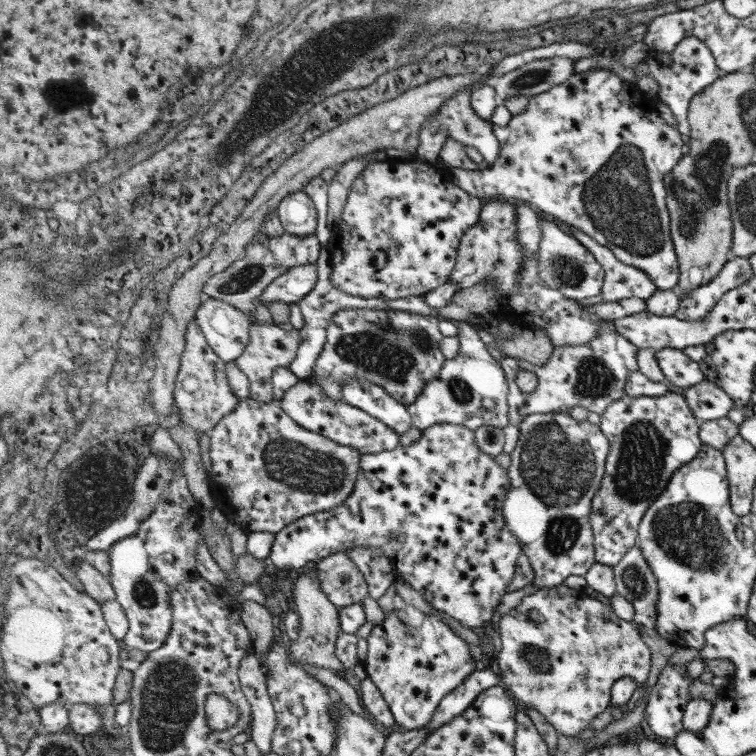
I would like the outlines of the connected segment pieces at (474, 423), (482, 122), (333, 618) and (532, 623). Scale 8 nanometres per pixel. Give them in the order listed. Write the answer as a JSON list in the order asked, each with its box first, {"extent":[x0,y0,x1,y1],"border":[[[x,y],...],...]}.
[{"extent":[408,322,509,431],"border":[[[459,322],[457,336],[460,340],[458,354],[447,359],[440,377],[429,382],[421,397],[408,407],[413,416],[414,428],[421,431],[432,429],[443,423],[466,426],[477,431],[481,426],[495,426],[505,429],[509,426],[509,384],[504,367],[489,354],[485,342],[475,333],[475,326]]]},{"extent":[434,89,502,165],"border":[[[465,89],[449,97],[434,118],[446,126],[449,138],[477,148],[492,165],[499,158],[502,144],[490,121],[481,118],[472,107],[472,91]]]},{"extent":[288,563,347,675],"border":[[[318,563],[314,565],[315,568],[309,568],[293,585],[294,604],[301,619],[302,629],[299,638],[290,644],[288,657],[297,665],[312,664],[329,668],[341,675],[347,666],[337,656],[337,642],[342,629],[340,609],[324,591],[320,583]]]},{"extent":[495,584,651,739],"border":[[[567,584],[551,588],[540,587],[533,594],[525,596],[519,606],[516,606],[513,610],[502,613],[499,626],[502,649],[500,653],[496,655],[495,659],[500,669],[502,682],[504,682],[517,699],[525,704],[527,709],[534,708],[538,710],[559,733],[571,736],[575,739],[577,739],[576,736],[581,730],[587,730],[587,728],[592,726],[594,718],[599,717],[601,713],[611,708],[612,688],[617,681],[620,681],[621,678],[631,677],[637,682],[644,684],[645,680],[649,678],[649,672],[651,672],[651,650],[649,650],[649,646],[643,642],[643,638],[641,638],[639,630],[635,627],[635,623],[622,619],[611,605],[605,604],[598,598],[595,598],[586,588],[569,588]]]}]

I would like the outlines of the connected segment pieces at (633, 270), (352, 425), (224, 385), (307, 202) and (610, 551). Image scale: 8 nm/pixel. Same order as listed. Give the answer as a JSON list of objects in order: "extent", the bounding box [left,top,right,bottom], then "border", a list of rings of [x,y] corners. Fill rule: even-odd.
[{"extent":[569,225,657,302],"border":[[[569,225],[571,234],[578,238],[604,266],[606,275],[602,298],[607,302],[617,302],[625,298],[641,298],[648,301],[657,291],[657,285],[640,268],[621,262],[612,250],[603,246],[585,231]]]},{"extent":[279,379,401,455],"border":[[[310,379],[289,390],[279,404],[287,415],[291,415],[301,424],[301,427],[324,435],[341,445],[352,447],[362,455],[391,451],[401,445],[400,435],[393,428],[389,428],[385,422],[381,422],[381,419],[373,418],[371,414],[365,413],[365,410],[359,410],[344,400],[333,402],[325,394],[325,390]]]},{"extent":[175,320,240,432],"border":[[[195,320],[191,321],[186,332],[186,349],[182,354],[181,372],[175,382],[175,405],[182,420],[181,426],[208,432],[214,429],[221,419],[236,410],[240,402],[231,389],[226,363],[211,348],[200,325]]]},{"extent":[278,191,318,236],"border":[[[304,191],[289,194],[278,206],[285,232],[309,236],[318,229],[318,208]]]},{"extent":[592,389,705,567],"border":[[[673,389],[667,395],[659,397],[635,398],[625,394],[624,398],[613,402],[601,416],[600,428],[608,436],[611,450],[604,481],[593,500],[592,529],[595,534],[596,559],[600,563],[614,567],[624,560],[624,556],[638,542],[641,521],[653,502],[667,490],[673,473],[688,462],[695,461],[704,449],[705,445],[700,438],[701,421],[696,417],[696,412],[693,412],[681,389]]]}]

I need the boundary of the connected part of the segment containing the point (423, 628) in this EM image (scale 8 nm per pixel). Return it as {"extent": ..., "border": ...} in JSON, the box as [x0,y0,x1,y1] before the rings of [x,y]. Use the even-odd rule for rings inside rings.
{"extent":[364,605,477,729],"border":[[[406,605],[404,609],[393,610],[381,625],[376,625],[370,637],[370,652],[364,662],[367,676],[376,684],[384,699],[393,712],[399,729],[421,729],[432,721],[436,716],[436,710],[440,708],[441,701],[455,689],[467,681],[472,672],[477,670],[475,658],[469,652],[469,643],[455,630],[444,617],[438,614],[427,614],[417,607]]]}

